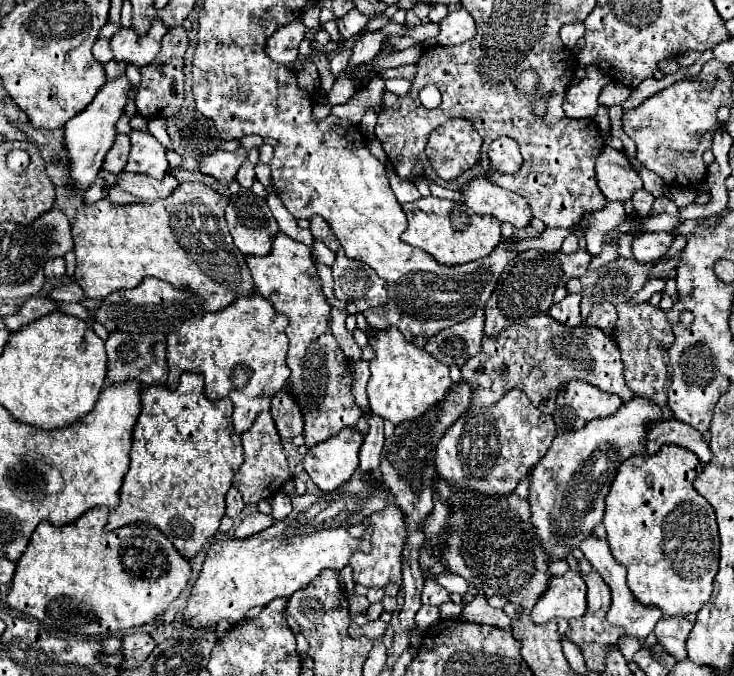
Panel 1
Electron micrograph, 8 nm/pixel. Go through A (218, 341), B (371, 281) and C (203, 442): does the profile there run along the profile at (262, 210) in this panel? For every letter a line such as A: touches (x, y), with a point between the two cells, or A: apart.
A: apart
B: apart
C: apart

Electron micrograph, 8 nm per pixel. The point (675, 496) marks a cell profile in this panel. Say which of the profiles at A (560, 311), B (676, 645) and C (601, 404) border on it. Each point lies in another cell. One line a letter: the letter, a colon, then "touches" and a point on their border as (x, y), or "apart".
A: apart
B: touches (673, 616)
C: apart

